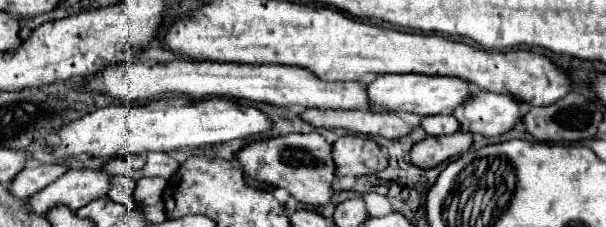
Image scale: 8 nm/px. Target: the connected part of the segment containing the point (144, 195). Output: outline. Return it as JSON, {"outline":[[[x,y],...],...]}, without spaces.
{"outline":[[[141,178],[135,186],[135,200],[137,204],[157,204],[161,202],[161,194],[165,188],[163,178]]]}

